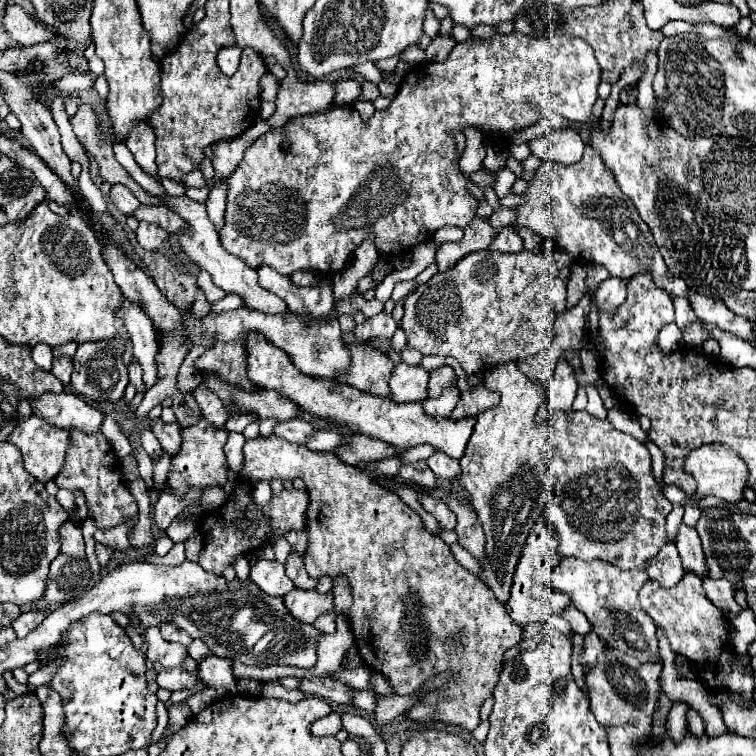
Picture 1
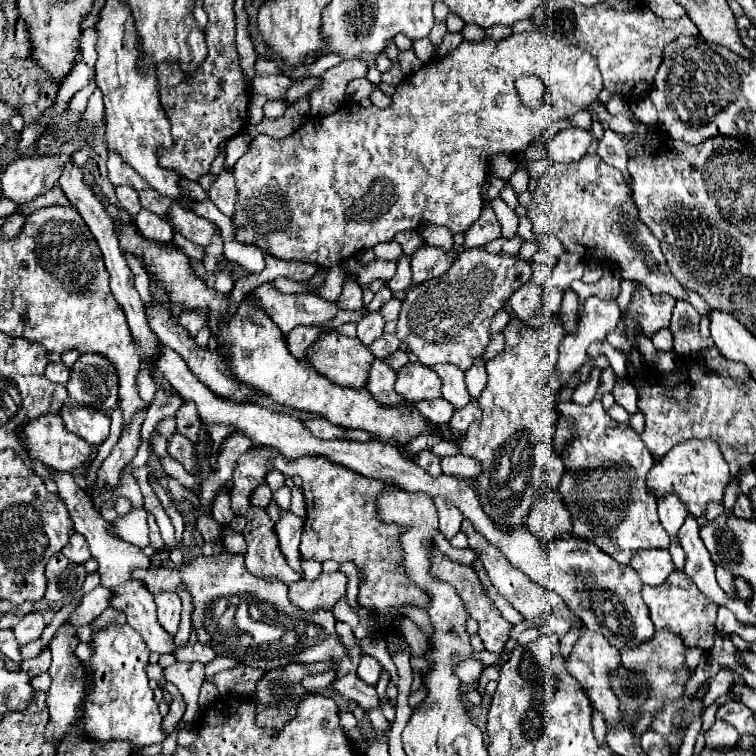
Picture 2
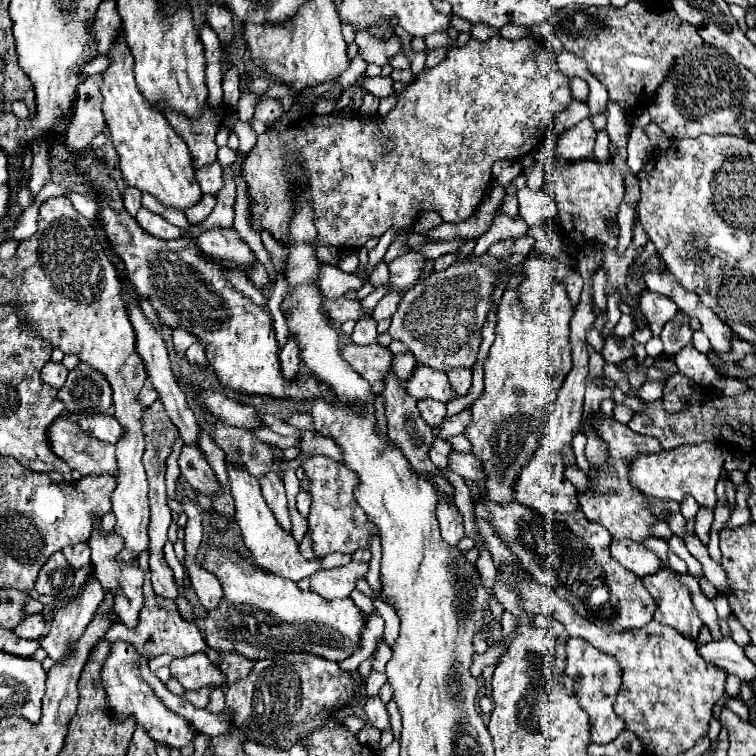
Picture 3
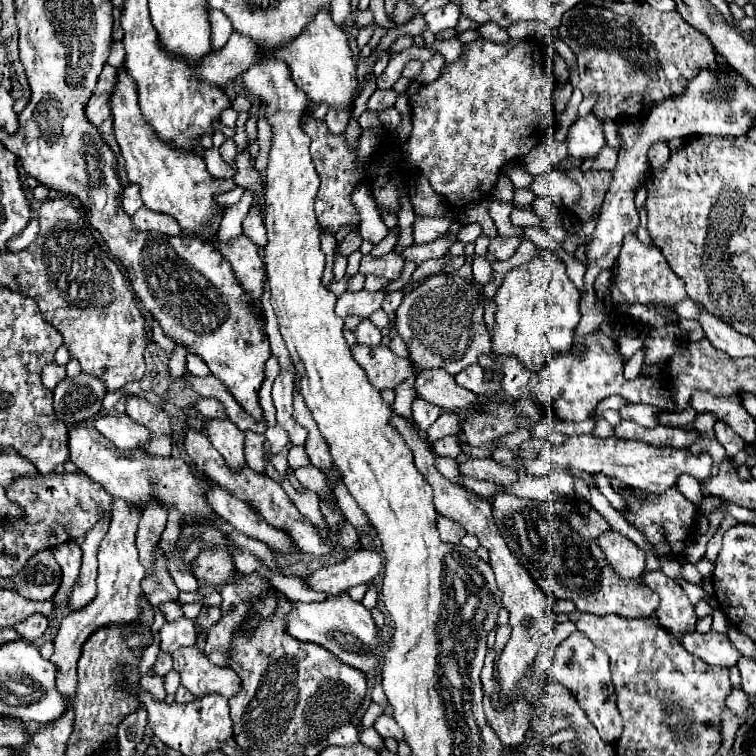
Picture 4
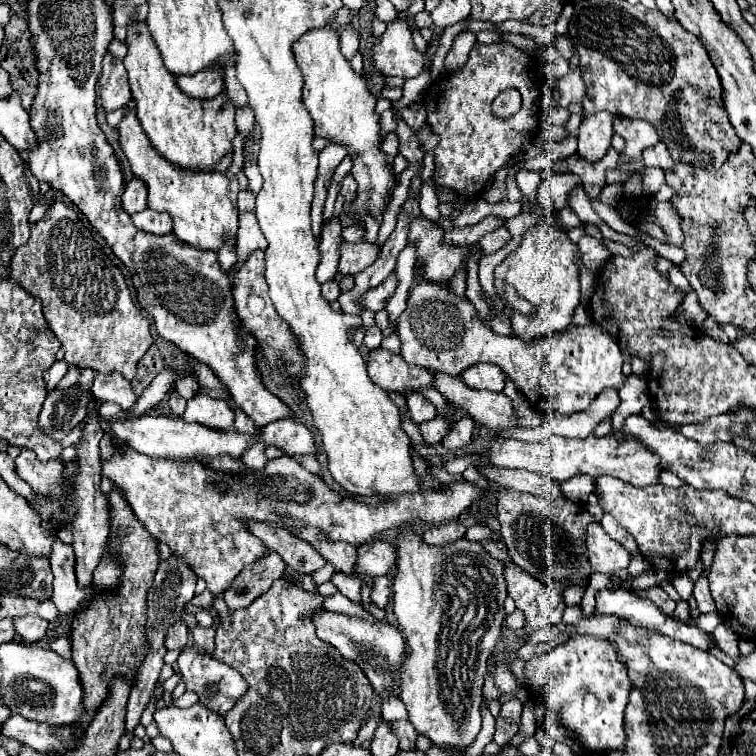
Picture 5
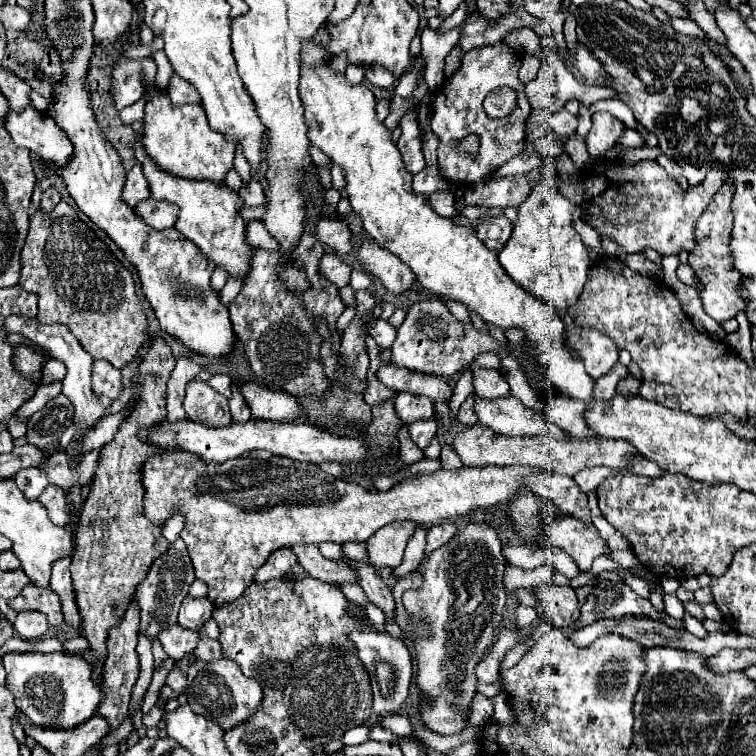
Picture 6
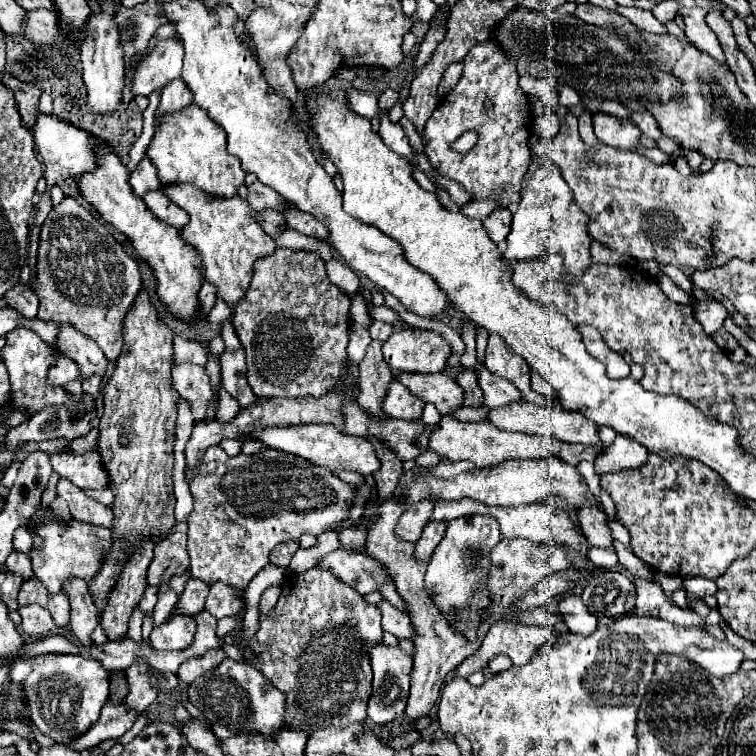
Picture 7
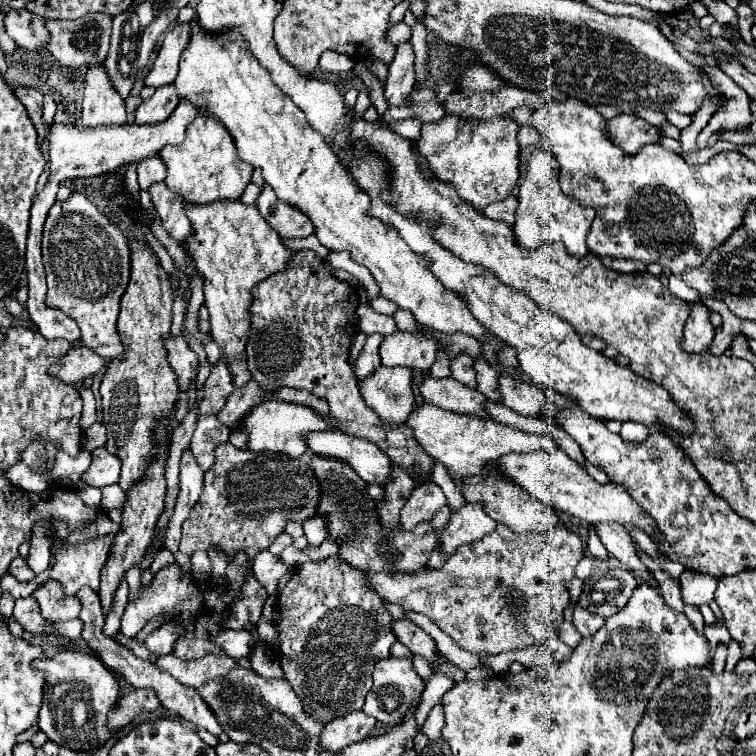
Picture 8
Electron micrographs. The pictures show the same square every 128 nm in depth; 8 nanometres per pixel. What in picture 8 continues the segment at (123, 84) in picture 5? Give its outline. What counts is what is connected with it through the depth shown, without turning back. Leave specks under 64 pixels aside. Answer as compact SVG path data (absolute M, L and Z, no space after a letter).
M176 24L166 32L164 42L158 50L158 58L152 66L152 72L146 76L148 86L166 86L174 82L178 74L178 60L190 44L190 24Z

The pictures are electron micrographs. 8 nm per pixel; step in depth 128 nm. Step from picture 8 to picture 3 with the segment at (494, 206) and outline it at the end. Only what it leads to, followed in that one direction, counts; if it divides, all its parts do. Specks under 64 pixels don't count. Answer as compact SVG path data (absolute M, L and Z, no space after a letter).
M522 236L522 238L508 238L492 244L488 248L488 254L492 256L510 256L510 254L528 254L534 248L534 238L532 236Z

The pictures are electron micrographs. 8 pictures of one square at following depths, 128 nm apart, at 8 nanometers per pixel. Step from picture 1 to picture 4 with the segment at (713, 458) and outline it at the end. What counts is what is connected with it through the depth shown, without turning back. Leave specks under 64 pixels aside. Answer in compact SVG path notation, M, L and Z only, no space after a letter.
M592 434L568 436L560 446L542 446L542 450L534 458L518 456L522 470L530 476L546 476L550 470L582 470L588 474L604 474L608 478L616 478L628 484L634 490L646 494L662 494L668 488L676 486L678 474L692 474L698 482L710 478L712 458L708 454L694 456L690 450L678 450L670 446L652 446L642 440L620 440L616 436L596 438Z

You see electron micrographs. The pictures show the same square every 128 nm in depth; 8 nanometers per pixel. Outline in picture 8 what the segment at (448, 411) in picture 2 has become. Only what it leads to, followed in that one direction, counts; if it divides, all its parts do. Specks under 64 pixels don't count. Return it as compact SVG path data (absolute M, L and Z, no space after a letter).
M380 366L370 376L360 380L358 388L364 398L364 402L378 414L378 418L384 424L402 424L414 406L414 392L410 388L412 384L412 370L398 368L398 366Z

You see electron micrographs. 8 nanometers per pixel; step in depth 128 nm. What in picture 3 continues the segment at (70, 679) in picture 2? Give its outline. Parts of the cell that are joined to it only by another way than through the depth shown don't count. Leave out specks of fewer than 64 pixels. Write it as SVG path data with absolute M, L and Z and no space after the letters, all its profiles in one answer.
M88 574L80 594L70 600L70 604L64 604L50 626L50 632L40 640L40 646L46 650L46 654L60 662L68 652L72 642L82 636L86 624L92 620L96 608L100 606L104 598L104 590L94 574Z

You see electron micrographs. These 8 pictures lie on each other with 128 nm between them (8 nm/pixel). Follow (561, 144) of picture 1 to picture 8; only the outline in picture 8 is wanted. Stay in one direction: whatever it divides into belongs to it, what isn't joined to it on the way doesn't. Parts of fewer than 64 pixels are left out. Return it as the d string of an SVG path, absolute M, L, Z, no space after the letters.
M618 114L612 120L608 120L606 132L610 138L626 152L634 154L646 144L660 144L662 132L656 126L650 126L646 120L634 116L634 114Z

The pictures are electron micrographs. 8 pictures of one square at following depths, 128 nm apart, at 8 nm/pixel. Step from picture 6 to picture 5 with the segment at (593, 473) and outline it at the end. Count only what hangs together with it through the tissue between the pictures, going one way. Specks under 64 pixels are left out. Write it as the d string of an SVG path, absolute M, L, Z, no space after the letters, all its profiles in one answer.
M576 474L574 478L562 482L560 488L566 494L566 498L574 500L576 504L584 504L594 490L594 478L586 476L586 474Z

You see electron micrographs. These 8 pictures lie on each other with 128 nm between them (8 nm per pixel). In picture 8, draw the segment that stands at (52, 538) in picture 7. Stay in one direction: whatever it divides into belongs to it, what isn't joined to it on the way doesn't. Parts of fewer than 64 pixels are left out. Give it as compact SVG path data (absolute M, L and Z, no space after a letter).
M108 534L74 548L58 548L50 578L58 580L68 594L76 594L84 586L98 592L100 572L112 552L112 538Z

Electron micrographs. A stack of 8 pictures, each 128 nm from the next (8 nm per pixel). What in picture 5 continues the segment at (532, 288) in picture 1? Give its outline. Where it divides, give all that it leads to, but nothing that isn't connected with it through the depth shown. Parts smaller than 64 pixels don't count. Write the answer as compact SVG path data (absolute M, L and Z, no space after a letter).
M418 284L408 298L408 306L398 318L398 336L402 342L402 358L408 364L422 366L430 372L444 372L450 376L460 376L468 366L478 362L490 362L498 364L512 382L520 388L520 392L530 400L530 404L540 412L548 410L547 400L558 400L558 412L560 414L574 414L582 412L590 406L590 402L604 390L604 388L620 388L624 376L622 376L622 352L618 344L614 344L612 336L608 332L600 332L596 324L586 326L570 326L568 330L554 334L554 336L542 336L538 340L522 340L518 336L500 336L492 332L490 328L484 328L482 320L476 316L476 310L466 298L454 296L448 286L440 284Z

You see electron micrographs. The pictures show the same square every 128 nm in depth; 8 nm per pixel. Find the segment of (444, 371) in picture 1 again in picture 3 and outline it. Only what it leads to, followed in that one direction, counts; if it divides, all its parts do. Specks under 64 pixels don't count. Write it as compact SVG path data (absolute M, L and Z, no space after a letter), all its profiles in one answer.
M454 368L452 372L448 372L448 378L450 378L450 384L452 388L460 394L460 396L466 396L470 386L472 386L472 370L466 370L466 368Z

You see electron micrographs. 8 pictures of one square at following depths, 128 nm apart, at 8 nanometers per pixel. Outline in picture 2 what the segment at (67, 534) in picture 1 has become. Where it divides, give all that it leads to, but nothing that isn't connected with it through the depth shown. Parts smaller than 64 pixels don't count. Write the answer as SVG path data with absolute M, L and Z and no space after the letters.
M74 534L70 536L70 542L62 548L62 554L72 560L72 562L78 562L78 564L84 564L90 560L90 550L86 548L86 540L80 536L80 534Z

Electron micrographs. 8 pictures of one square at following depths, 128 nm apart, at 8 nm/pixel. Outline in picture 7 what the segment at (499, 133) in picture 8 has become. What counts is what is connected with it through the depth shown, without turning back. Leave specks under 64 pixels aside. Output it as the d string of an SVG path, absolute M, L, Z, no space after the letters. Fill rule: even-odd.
M482 42L472 46L472 50L464 58L464 72L460 82L456 84L454 90L440 102L440 106L434 110L434 114L426 122L424 130L424 140L426 140L426 156L440 172L440 176L450 178L458 182L472 200L494 200L500 206L510 206L520 200L520 184L522 178L530 166L530 148L528 148L528 138L530 138L530 124L532 124L532 114L528 110L528 100L524 90L518 86L518 72L510 60L506 60L506 54L502 54L502 48L494 42ZM492 100L492 108L486 108L484 102ZM464 132L476 132L478 142L470 152L456 152L452 148L454 140L458 140Z

